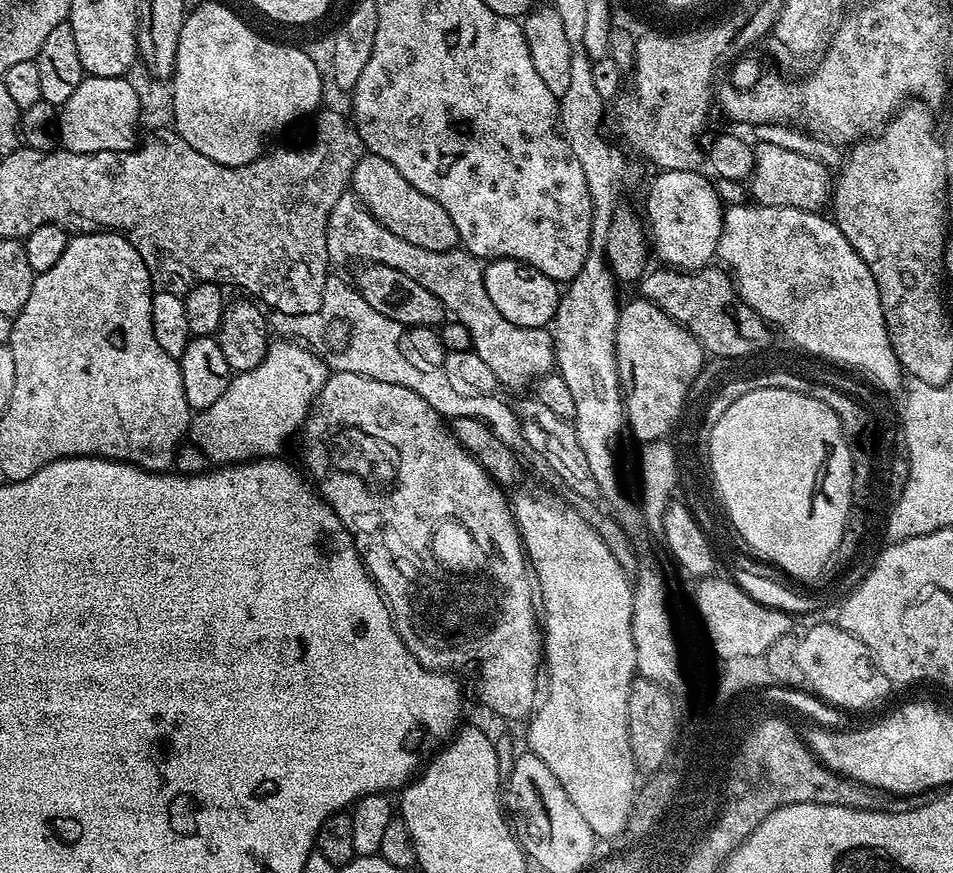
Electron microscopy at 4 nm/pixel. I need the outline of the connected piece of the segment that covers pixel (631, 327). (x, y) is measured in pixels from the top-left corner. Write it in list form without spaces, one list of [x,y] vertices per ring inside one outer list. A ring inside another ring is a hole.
[[[635,299],[620,308],[617,322],[617,372],[627,411],[626,428],[636,442],[664,440],[680,415],[685,415],[689,388],[704,368],[706,353],[695,337],[657,304]]]

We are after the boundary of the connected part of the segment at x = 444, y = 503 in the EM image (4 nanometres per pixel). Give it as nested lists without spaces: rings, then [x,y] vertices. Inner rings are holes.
[[[332,372],[316,396],[316,403],[304,422],[303,436],[303,467],[307,475],[316,491],[321,496],[330,498],[338,518],[352,533],[364,565],[368,567],[368,572],[392,609],[392,619],[396,621],[396,628],[400,631],[404,644],[415,654],[416,659],[433,670],[456,670],[452,668],[468,668],[471,664],[476,664],[476,688],[480,691],[478,700],[481,705],[498,711],[511,722],[517,721],[520,712],[531,713],[538,704],[536,679],[539,676],[541,679],[542,676],[542,628],[538,623],[538,612],[536,616],[536,604],[532,601],[534,580],[530,575],[530,564],[520,542],[516,515],[512,512],[509,497],[504,497],[505,489],[496,483],[475,457],[456,440],[445,417],[440,416],[438,410],[434,410],[434,406],[426,402],[426,398],[414,394],[414,390],[406,386],[394,386],[394,382],[378,382],[362,374]]]

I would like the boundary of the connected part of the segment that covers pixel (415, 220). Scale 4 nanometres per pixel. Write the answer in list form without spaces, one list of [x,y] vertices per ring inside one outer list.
[[[371,154],[361,156],[360,161],[354,166],[352,171],[351,191],[356,197],[366,205],[370,214],[386,226],[386,230],[398,234],[398,238],[406,238],[413,246],[422,246],[422,250],[438,250],[445,252],[460,244],[460,235],[451,220],[450,214],[442,210],[434,198],[428,198],[422,194],[415,186],[410,186],[402,174],[398,174],[398,169],[386,158],[378,158]]]

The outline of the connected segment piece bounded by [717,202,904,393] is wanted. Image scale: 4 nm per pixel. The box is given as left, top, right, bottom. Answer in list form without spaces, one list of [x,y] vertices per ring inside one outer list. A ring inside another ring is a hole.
[[[753,203],[746,204],[731,204],[724,211],[724,220],[722,232],[719,236],[719,246],[717,248],[717,257],[729,271],[735,286],[737,297],[746,303],[757,313],[766,314],[768,318],[772,318],[778,322],[796,342],[802,344],[802,352],[814,354],[822,358],[826,358],[836,364],[846,364],[848,366],[857,366],[864,370],[865,374],[872,378],[880,387],[888,392],[899,393],[904,386],[904,371],[901,364],[897,360],[897,355],[894,354],[892,343],[889,340],[888,327],[885,324],[885,315],[882,314],[881,298],[878,294],[877,282],[874,281],[874,276],[870,272],[870,268],[866,266],[862,258],[858,257],[857,252],[850,242],[846,241],[846,236],[842,234],[841,228],[835,224],[835,221],[817,211],[804,209],[796,209],[792,207],[766,207]]]

